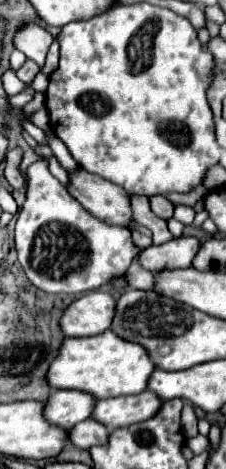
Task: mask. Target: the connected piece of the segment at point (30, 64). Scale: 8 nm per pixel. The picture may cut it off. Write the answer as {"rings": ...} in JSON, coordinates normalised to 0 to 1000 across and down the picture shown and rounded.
{"rings":[[[111,128],[111,136],[75,149],[75,162],[111,175],[111,179],[137,179],[146,162],[173,154],[173,141],[146,132],[146,128]]]}

